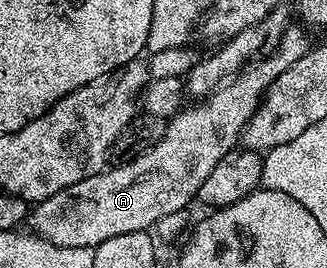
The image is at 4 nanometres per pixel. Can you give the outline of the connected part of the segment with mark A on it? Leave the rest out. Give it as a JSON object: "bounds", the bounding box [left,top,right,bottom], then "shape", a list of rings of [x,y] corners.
{"bounds":[26,26,310,249],"shape":[[[288,26],[275,51],[265,54],[251,65],[237,71],[235,75],[221,83],[212,94],[203,96],[197,102],[200,103],[197,107],[185,106],[175,116],[168,119],[165,135],[152,148],[146,149],[132,159],[117,162],[117,167],[112,165],[94,177],[86,177],[86,181],[78,181],[78,185],[70,185],[66,189],[54,193],[54,197],[39,200],[29,210],[26,220],[27,230],[59,247],[93,249],[102,245],[110,237],[155,228],[170,213],[187,208],[191,204],[191,199],[195,200],[199,196],[202,181],[206,181],[206,177],[210,177],[214,165],[218,165],[218,161],[222,161],[222,157],[226,157],[226,153],[237,150],[246,125],[250,121],[250,117],[254,117],[260,102],[264,100],[270,84],[282,73],[286,73],[286,69],[290,69],[290,65],[294,65],[294,61],[298,61],[298,57],[302,57],[310,50],[307,35],[309,32],[303,26],[300,27]]]}

